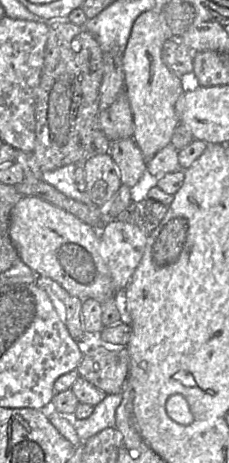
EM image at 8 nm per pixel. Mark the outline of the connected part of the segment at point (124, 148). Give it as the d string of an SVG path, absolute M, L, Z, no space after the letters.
M133 138L111 141L109 154L116 163L121 183L135 186L147 173L147 161Z

